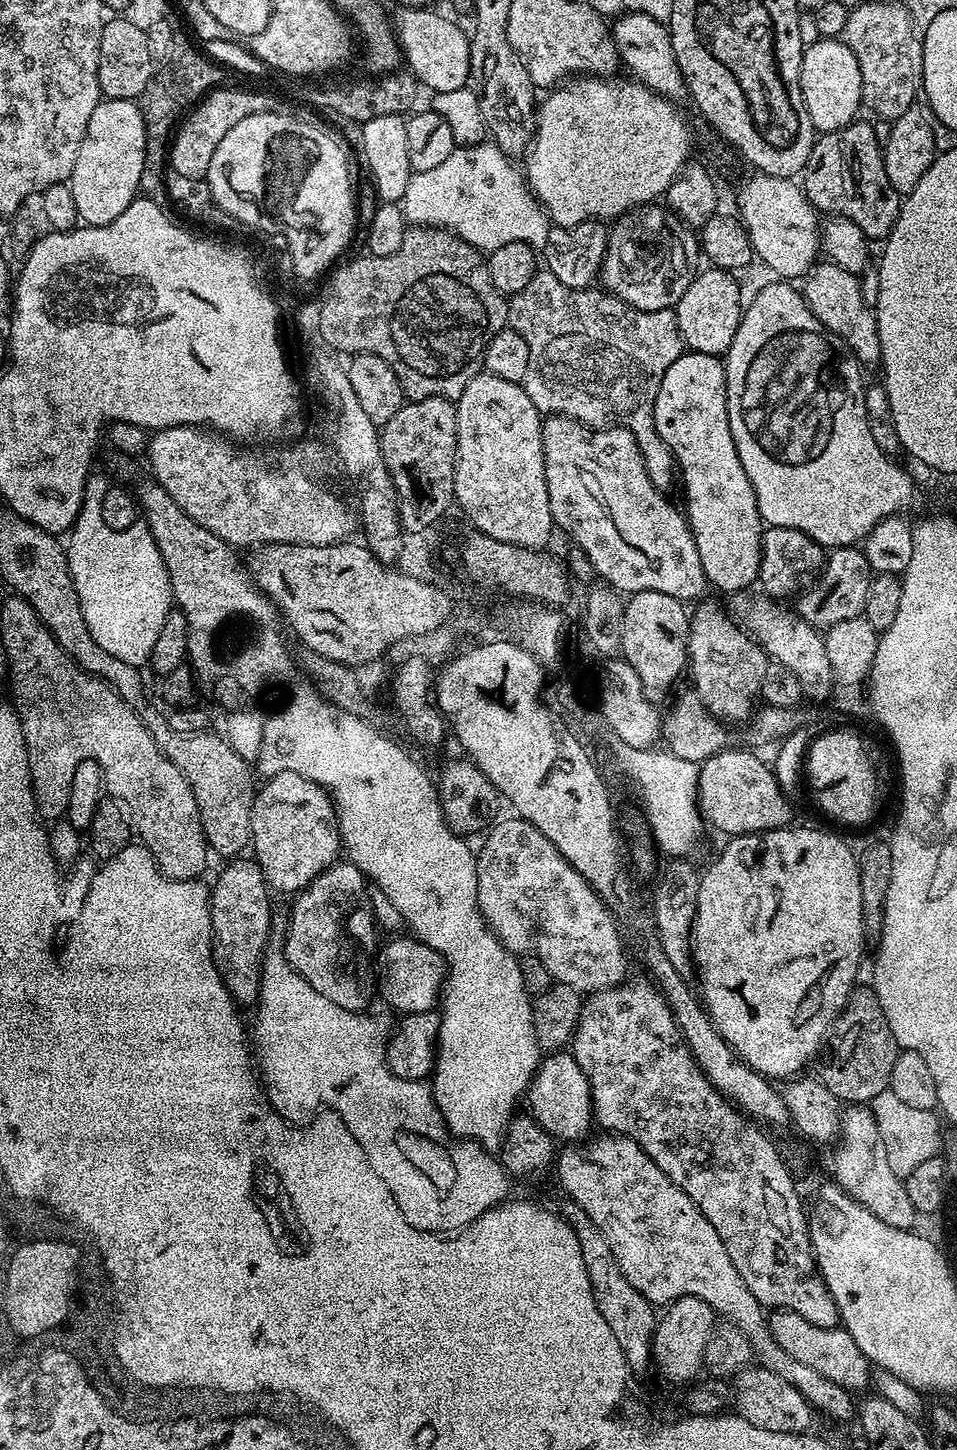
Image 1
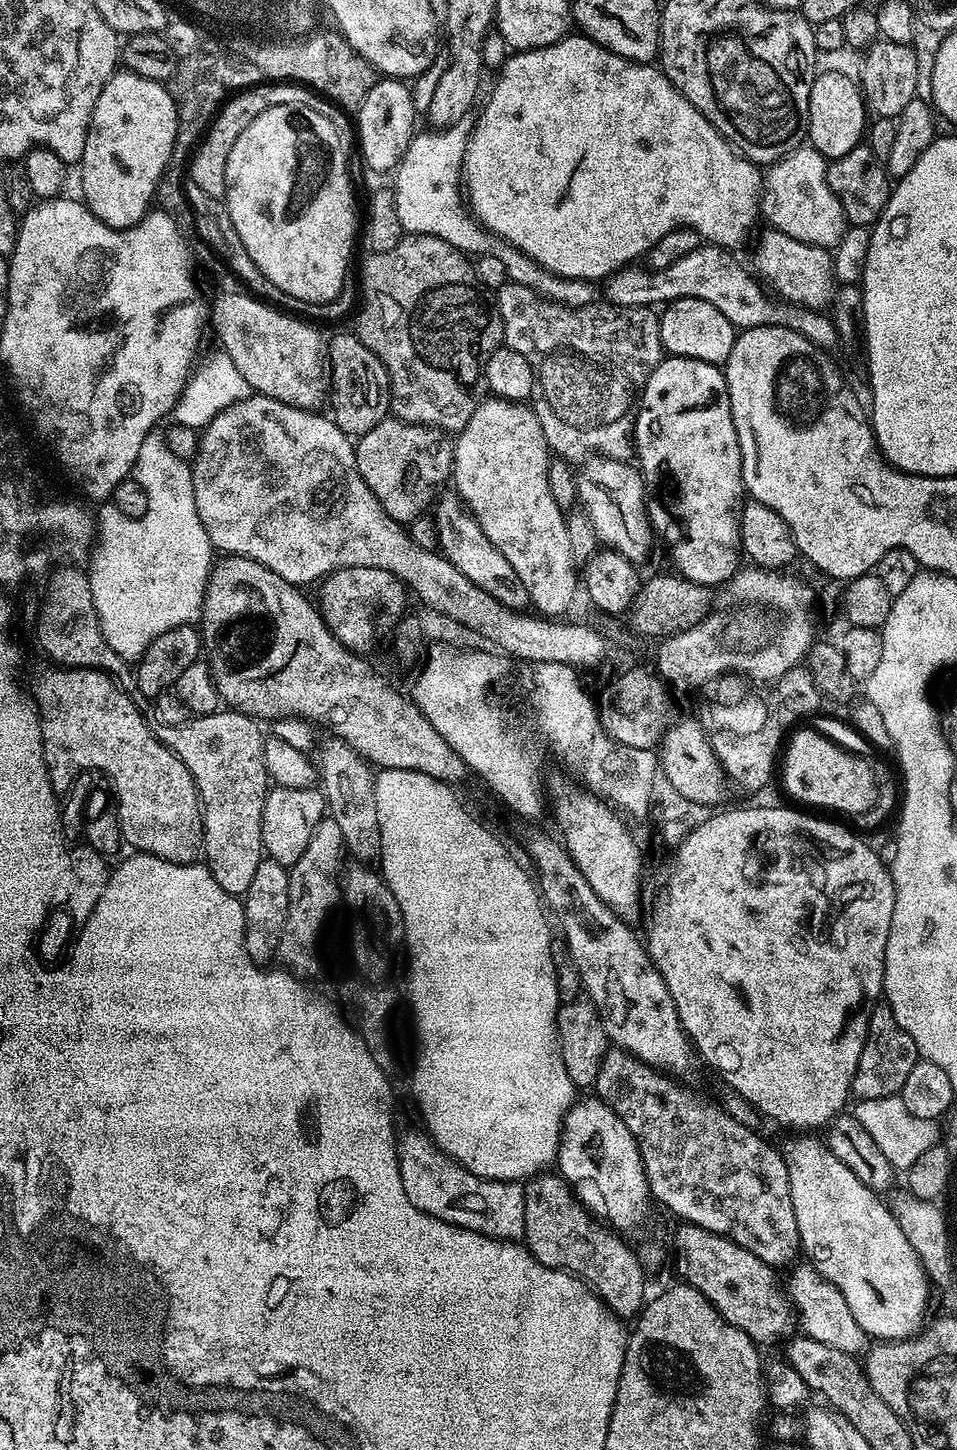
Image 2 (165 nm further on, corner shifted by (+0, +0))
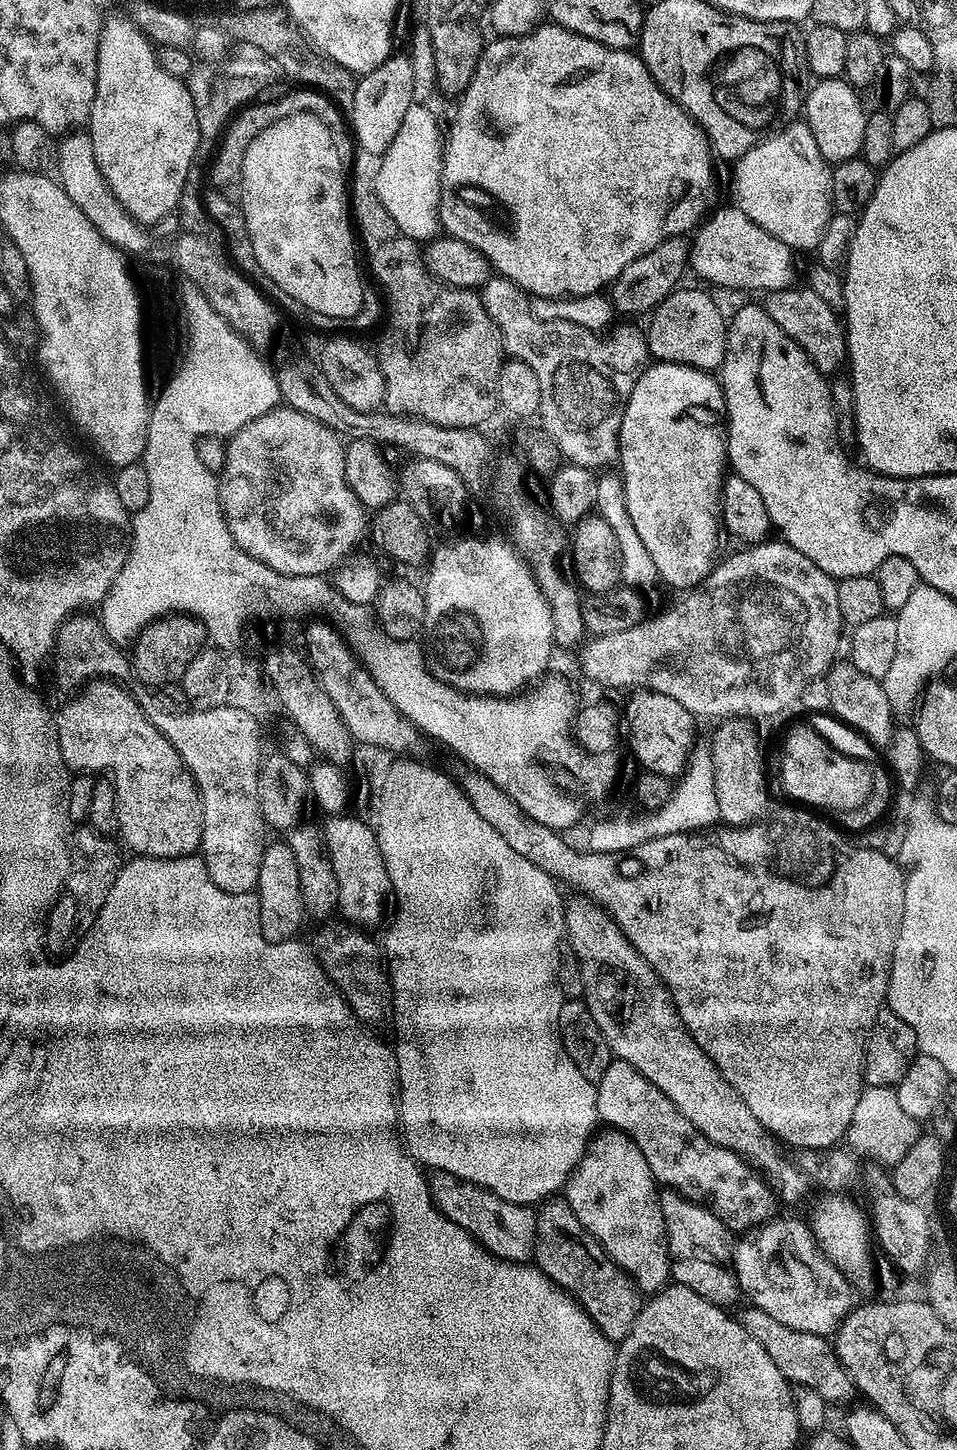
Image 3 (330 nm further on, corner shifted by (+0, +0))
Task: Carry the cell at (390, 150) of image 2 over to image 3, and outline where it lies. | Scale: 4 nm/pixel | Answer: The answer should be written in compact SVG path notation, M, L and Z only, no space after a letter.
M393 54L382 62L373 72L365 72L357 79L354 106L350 110L350 132L356 135L356 144L366 150L384 153L394 142L394 134L398 134L398 126L402 126L402 118L406 110L417 99L416 80L418 74L412 65L411 55Z

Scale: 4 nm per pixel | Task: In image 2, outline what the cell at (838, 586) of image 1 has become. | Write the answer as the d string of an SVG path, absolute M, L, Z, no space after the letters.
M679 574L672 576L652 576L640 585L640 593L636 595L630 609L632 616L631 631L640 638L669 638L688 632L698 626L714 608L713 589L706 584L699 584L693 580L686 580Z

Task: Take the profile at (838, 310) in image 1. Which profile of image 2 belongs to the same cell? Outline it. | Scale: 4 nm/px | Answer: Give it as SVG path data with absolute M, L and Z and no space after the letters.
M769 227L767 231L761 234L760 245L756 248L757 269L755 268L755 271L769 285L772 283L777 288L775 291L789 304L802 304L806 308L817 310L827 309L838 287L838 281L832 269L832 252L827 248L798 242L798 238L790 238L774 227Z

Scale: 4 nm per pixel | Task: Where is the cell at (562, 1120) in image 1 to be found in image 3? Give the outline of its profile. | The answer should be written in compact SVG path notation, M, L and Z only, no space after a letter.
M604 1130L593 1135L588 1151L580 1159L579 1166L572 1173L566 1185L566 1203L582 1226L602 1246L602 1250L632 1279L637 1289L644 1294L655 1294L669 1283L672 1275L672 1260L668 1256L668 1235L666 1222L662 1222L660 1192L650 1170L650 1162L642 1150L625 1132Z

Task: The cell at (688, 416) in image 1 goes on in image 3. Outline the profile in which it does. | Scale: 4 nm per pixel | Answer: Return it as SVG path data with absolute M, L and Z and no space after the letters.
M663 362L649 363L648 367L644 369L644 373L638 378L638 382L634 382L634 390L630 394L630 398L626 402L626 410L622 414L622 426L620 427L620 455L618 457L618 475L621 480L624 481L624 493L626 494L626 510L630 510L630 522L634 522L634 530L638 530L638 538L642 538L642 542L646 545L646 551L650 553L650 558L654 561L656 567L657 577L661 581L665 580L672 588L680 588L679 590L691 590L696 587L697 584L701 584L710 573L714 565L717 563L718 555L716 556L716 547L720 544L720 536L722 537L722 513L720 510L720 486L722 479L726 474L726 420L722 415L724 412L724 389L718 383L717 377L713 375L711 371L703 368L691 368L685 364L665 364Z

